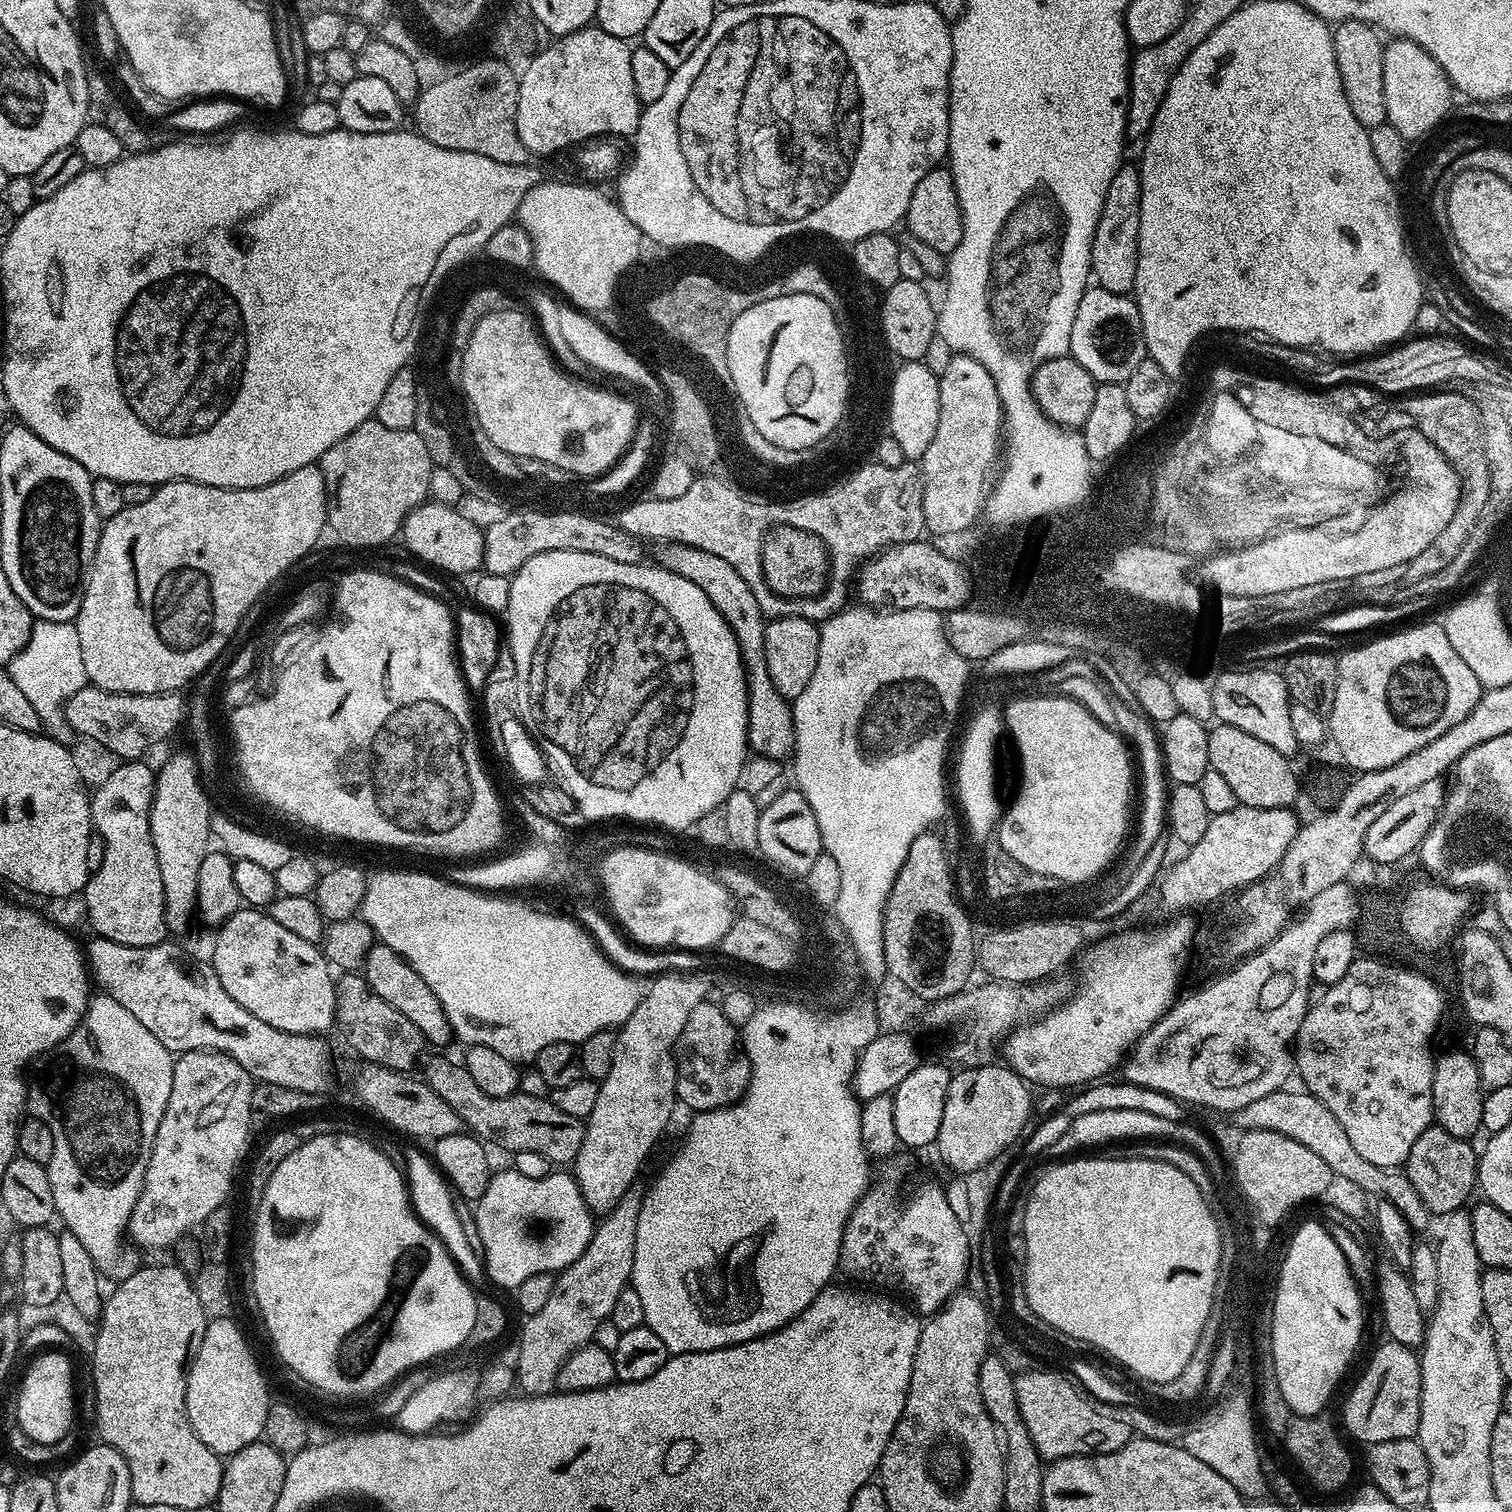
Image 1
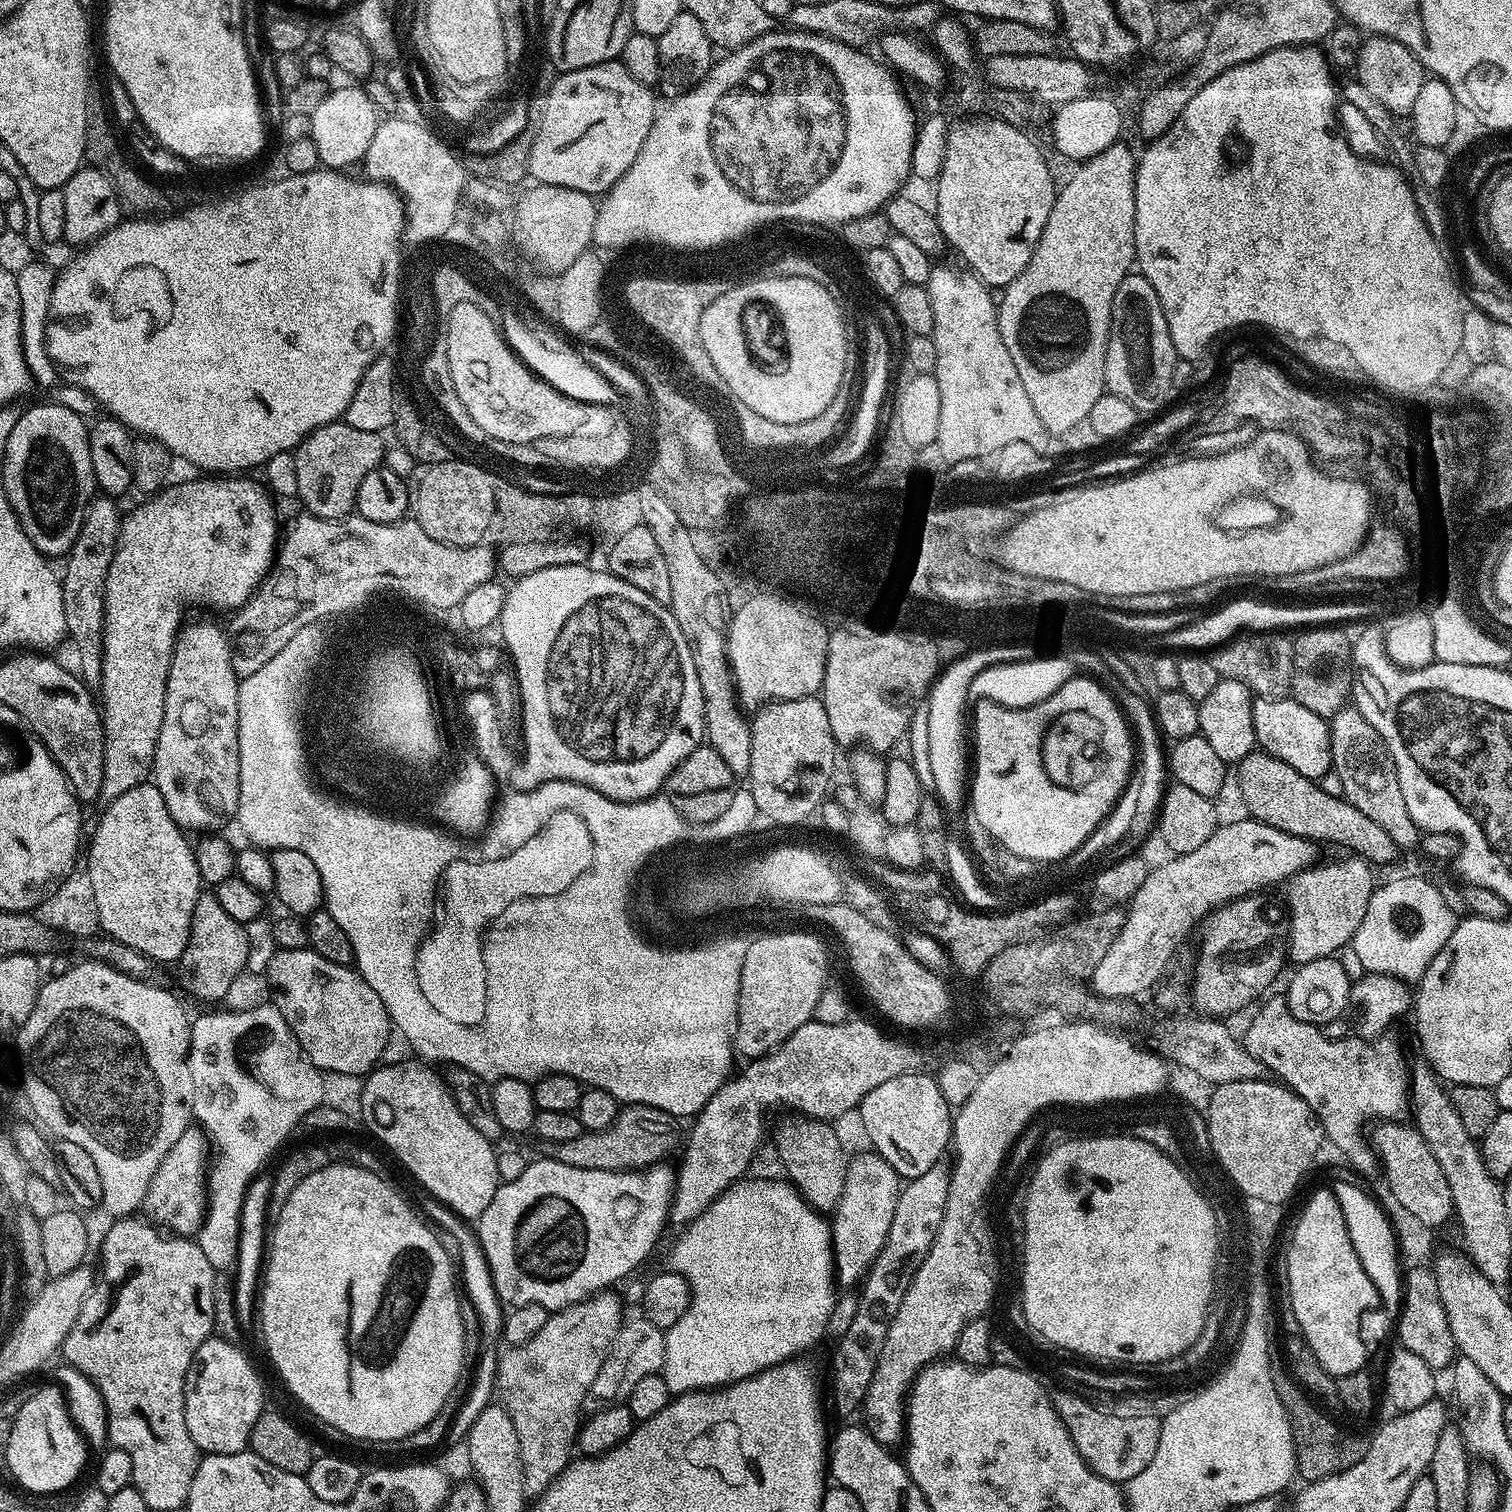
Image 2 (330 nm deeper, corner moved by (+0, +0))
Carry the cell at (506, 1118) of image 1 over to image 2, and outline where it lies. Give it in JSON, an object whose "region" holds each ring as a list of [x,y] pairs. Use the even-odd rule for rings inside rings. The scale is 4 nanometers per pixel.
{"region":[[[629,1104],[621,1107],[620,1113],[606,1126],[606,1130],[584,1131],[578,1138],[570,1142],[555,1145],[554,1159],[566,1162],[566,1166],[578,1166],[578,1170],[606,1170],[607,1172],[638,1172],[641,1168],[649,1168],[655,1164],[665,1163],[668,1155],[676,1148],[677,1117],[666,1114],[666,1110],[658,1110],[654,1106]]]}

